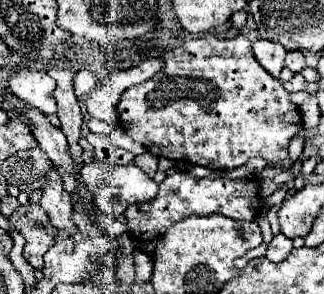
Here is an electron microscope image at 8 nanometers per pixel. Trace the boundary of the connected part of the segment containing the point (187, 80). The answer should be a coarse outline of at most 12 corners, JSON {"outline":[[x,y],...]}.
{"outline":[[252,42],[168,50],[118,104],[150,154],[280,166],[304,128]]}

